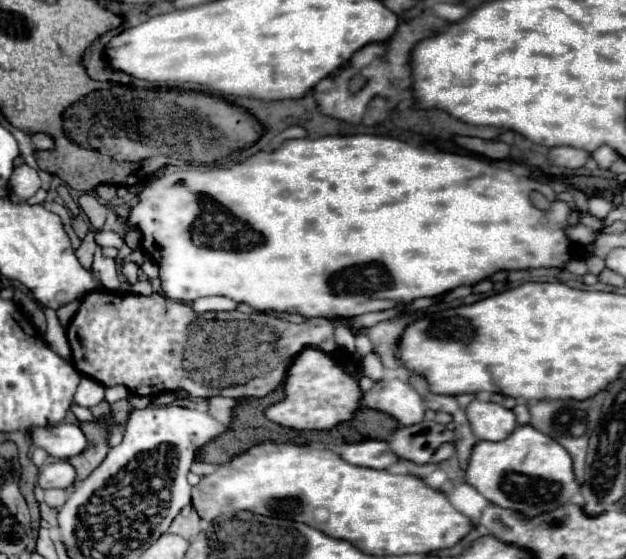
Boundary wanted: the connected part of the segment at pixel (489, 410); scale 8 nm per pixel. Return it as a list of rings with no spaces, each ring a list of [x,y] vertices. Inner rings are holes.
[[[472,400],[470,406],[466,408],[466,416],[478,440],[490,442],[506,440],[518,426],[514,412],[494,402]]]

